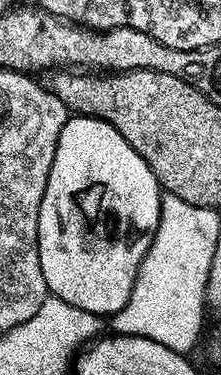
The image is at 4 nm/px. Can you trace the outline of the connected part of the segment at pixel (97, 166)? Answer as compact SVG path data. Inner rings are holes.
M70 115L59 134L47 190L39 210L37 245L46 289L63 302L71 302L71 306L79 306L79 310L87 310L102 318L123 310L127 298L131 298L139 266L157 229L162 195L163 189L155 174L151 174L147 162L131 150L115 126L90 116Z

